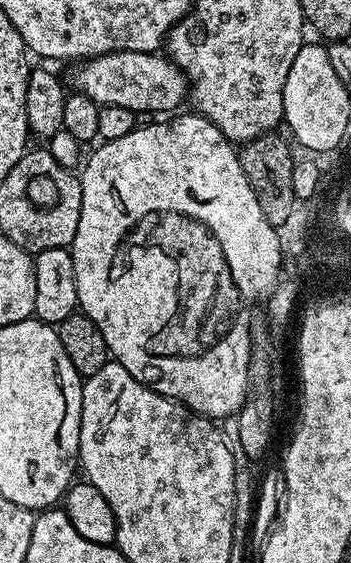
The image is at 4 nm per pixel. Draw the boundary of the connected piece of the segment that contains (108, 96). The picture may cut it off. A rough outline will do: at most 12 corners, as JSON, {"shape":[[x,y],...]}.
{"shape":[[158,52],[83,61],[73,89],[99,106],[179,109],[186,75]]}

